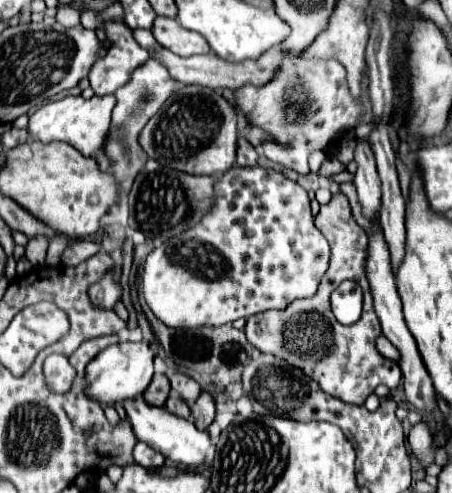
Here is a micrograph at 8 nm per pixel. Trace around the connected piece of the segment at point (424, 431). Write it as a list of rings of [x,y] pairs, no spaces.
[[[425,418],[423,422],[415,424],[413,430],[409,432],[411,452],[413,452],[413,456],[419,460],[419,464],[421,464],[423,468],[427,468],[429,464],[433,464],[431,442],[433,442],[433,432],[431,432],[431,424],[429,424],[429,420]]]

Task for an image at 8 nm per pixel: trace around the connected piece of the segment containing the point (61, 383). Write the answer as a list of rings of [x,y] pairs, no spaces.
[[[49,354],[45,358],[43,364],[43,374],[45,374],[45,384],[49,386],[49,390],[53,390],[55,394],[65,394],[71,390],[73,386],[73,366],[69,364],[69,360],[61,354]]]

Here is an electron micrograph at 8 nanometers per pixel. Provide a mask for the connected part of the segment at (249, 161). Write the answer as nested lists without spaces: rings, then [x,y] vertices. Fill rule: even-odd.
[[[239,136],[239,140],[237,140],[237,166],[255,166],[257,164],[257,152],[255,152],[255,148],[245,140],[245,138],[241,138]]]

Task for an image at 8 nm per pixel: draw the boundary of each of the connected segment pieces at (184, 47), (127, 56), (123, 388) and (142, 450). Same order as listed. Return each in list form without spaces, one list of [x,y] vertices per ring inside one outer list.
[[[157,16],[153,20],[151,32],[163,48],[175,52],[177,56],[195,56],[195,54],[209,54],[211,52],[209,44],[205,42],[205,38],[201,34],[183,28],[175,18]]]
[[[105,24],[105,30],[113,46],[89,72],[89,82],[97,96],[113,94],[113,90],[121,88],[129,80],[129,74],[147,60],[147,50],[137,46],[131,28],[123,24]]]
[[[117,342],[105,348],[87,366],[87,394],[103,406],[123,402],[125,398],[139,398],[153,378],[153,350],[147,342]]]
[[[137,442],[135,450],[133,450],[133,456],[135,456],[137,464],[141,464],[145,468],[149,468],[149,466],[163,466],[165,464],[163,454],[159,454],[153,448],[145,446],[145,442]]]

